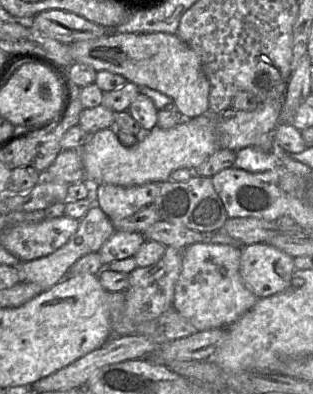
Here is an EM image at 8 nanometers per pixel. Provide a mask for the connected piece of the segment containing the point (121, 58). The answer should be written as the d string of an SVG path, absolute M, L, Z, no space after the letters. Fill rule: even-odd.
M113 33L69 45L74 62L90 65L96 71L119 74L137 86L147 86L169 96L183 117L196 117L209 111L210 84L201 61L177 34Z

